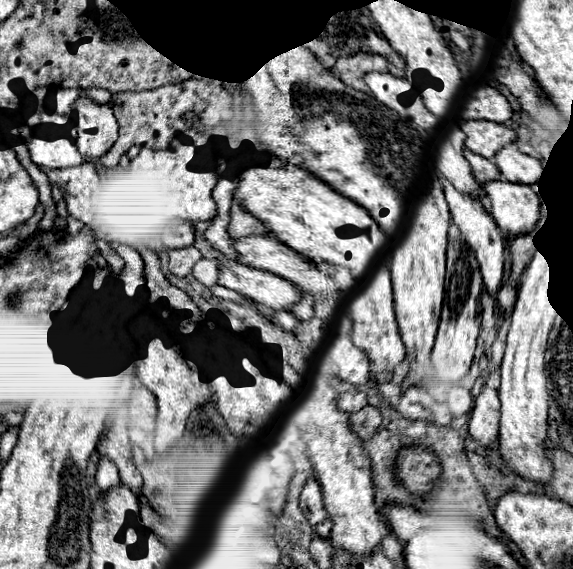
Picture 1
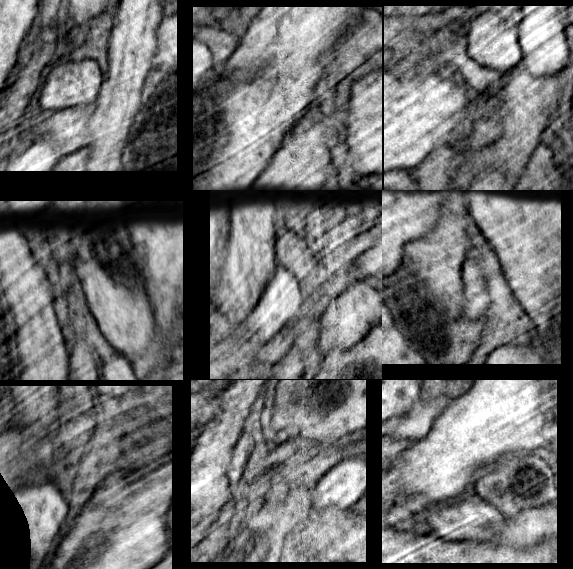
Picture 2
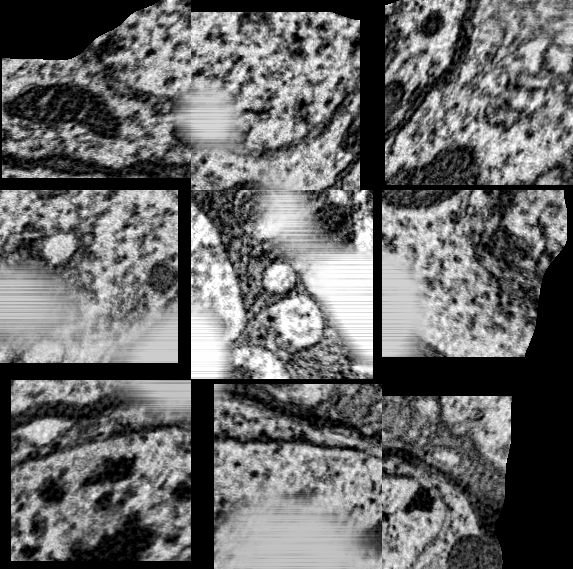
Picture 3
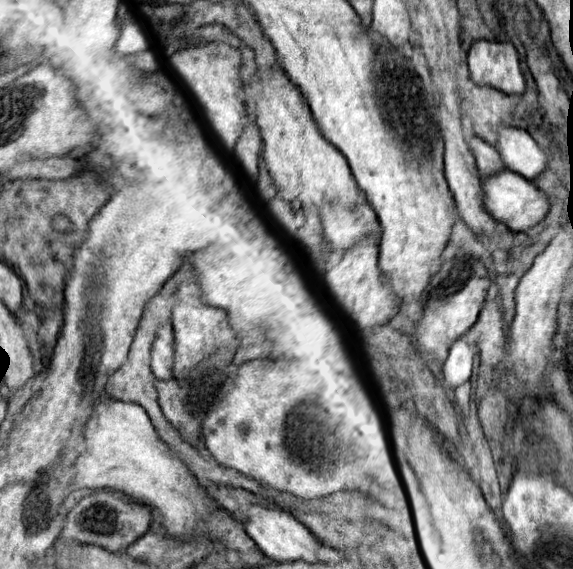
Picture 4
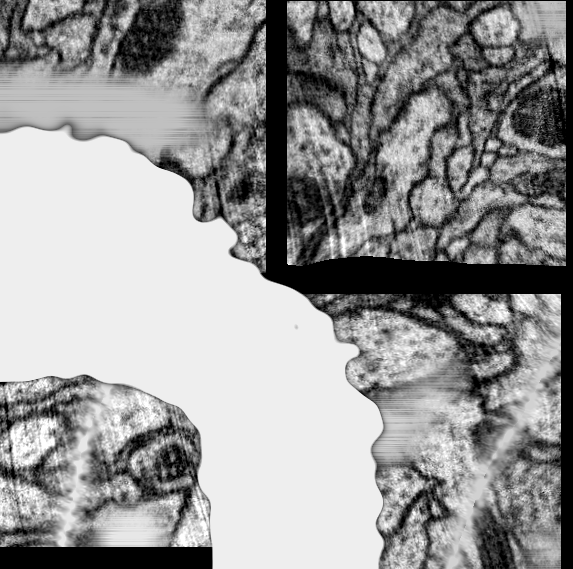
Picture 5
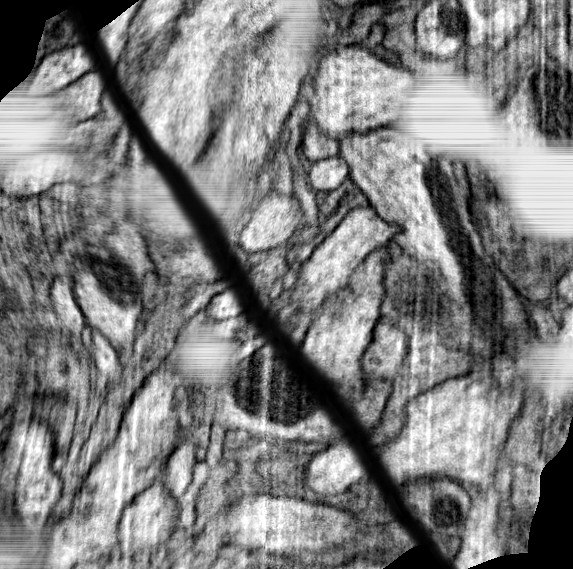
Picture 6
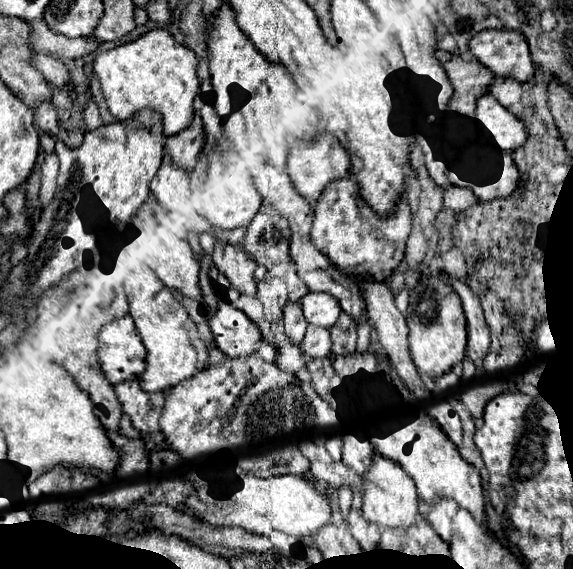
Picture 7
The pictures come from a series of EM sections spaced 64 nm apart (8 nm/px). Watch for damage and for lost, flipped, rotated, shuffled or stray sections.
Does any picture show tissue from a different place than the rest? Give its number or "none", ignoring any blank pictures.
3

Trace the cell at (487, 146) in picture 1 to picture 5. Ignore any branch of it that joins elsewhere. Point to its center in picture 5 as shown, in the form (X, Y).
(71, 38)

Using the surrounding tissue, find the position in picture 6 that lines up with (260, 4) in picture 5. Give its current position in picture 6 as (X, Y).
(251, 33)

